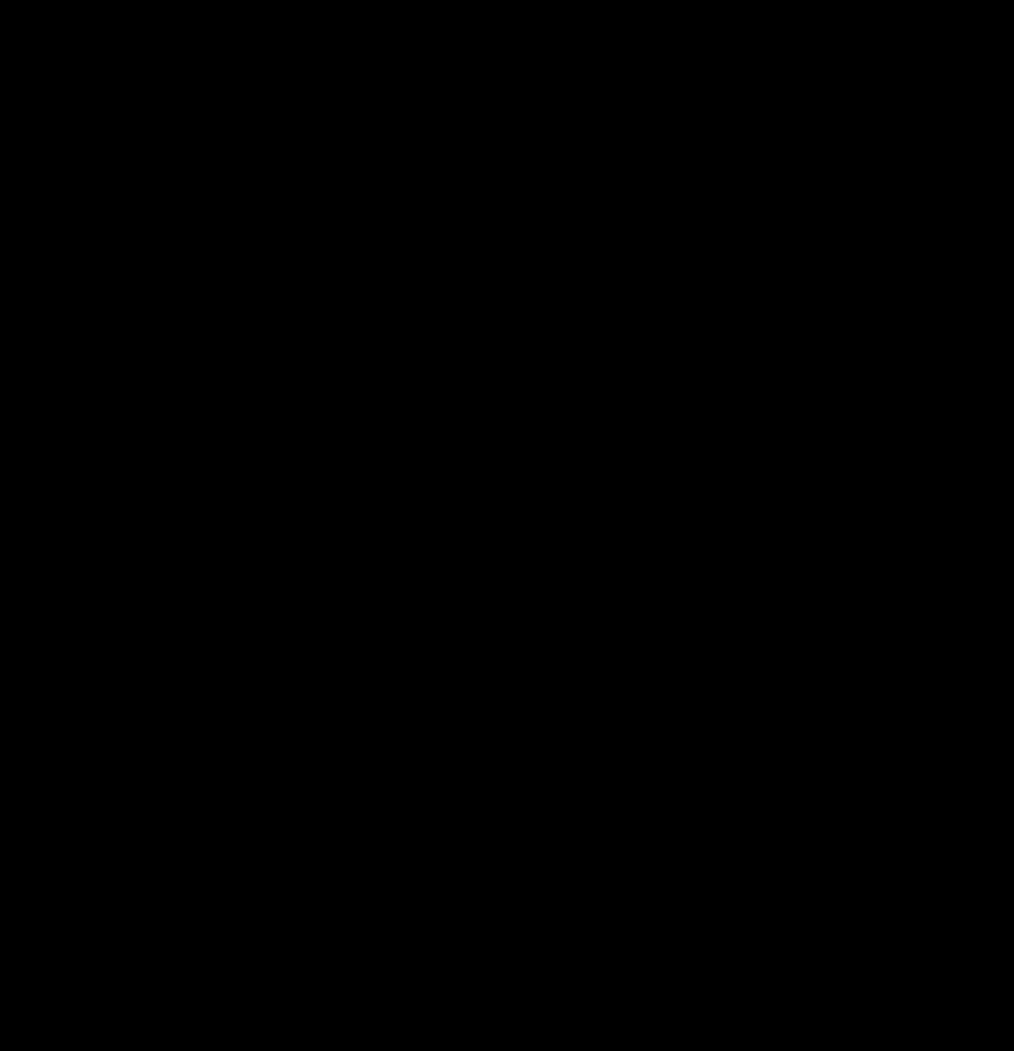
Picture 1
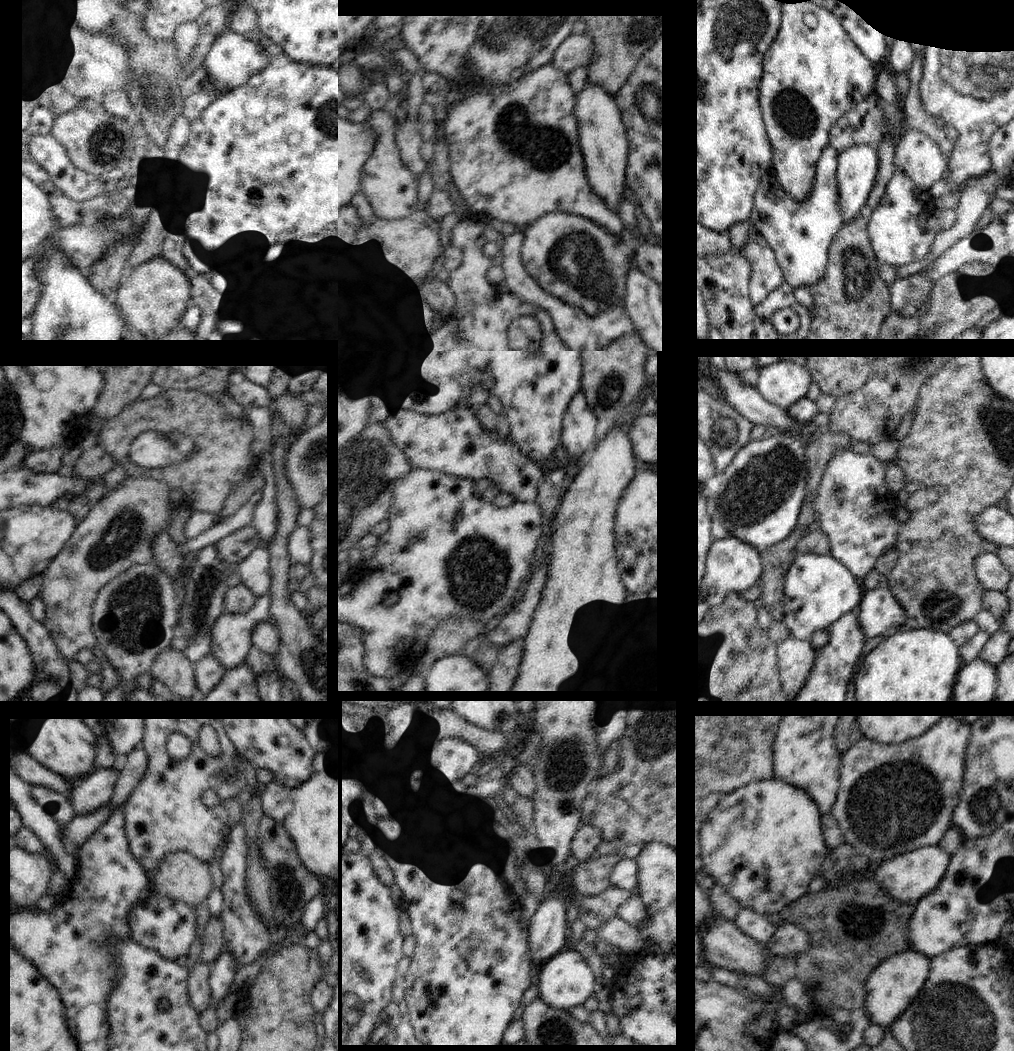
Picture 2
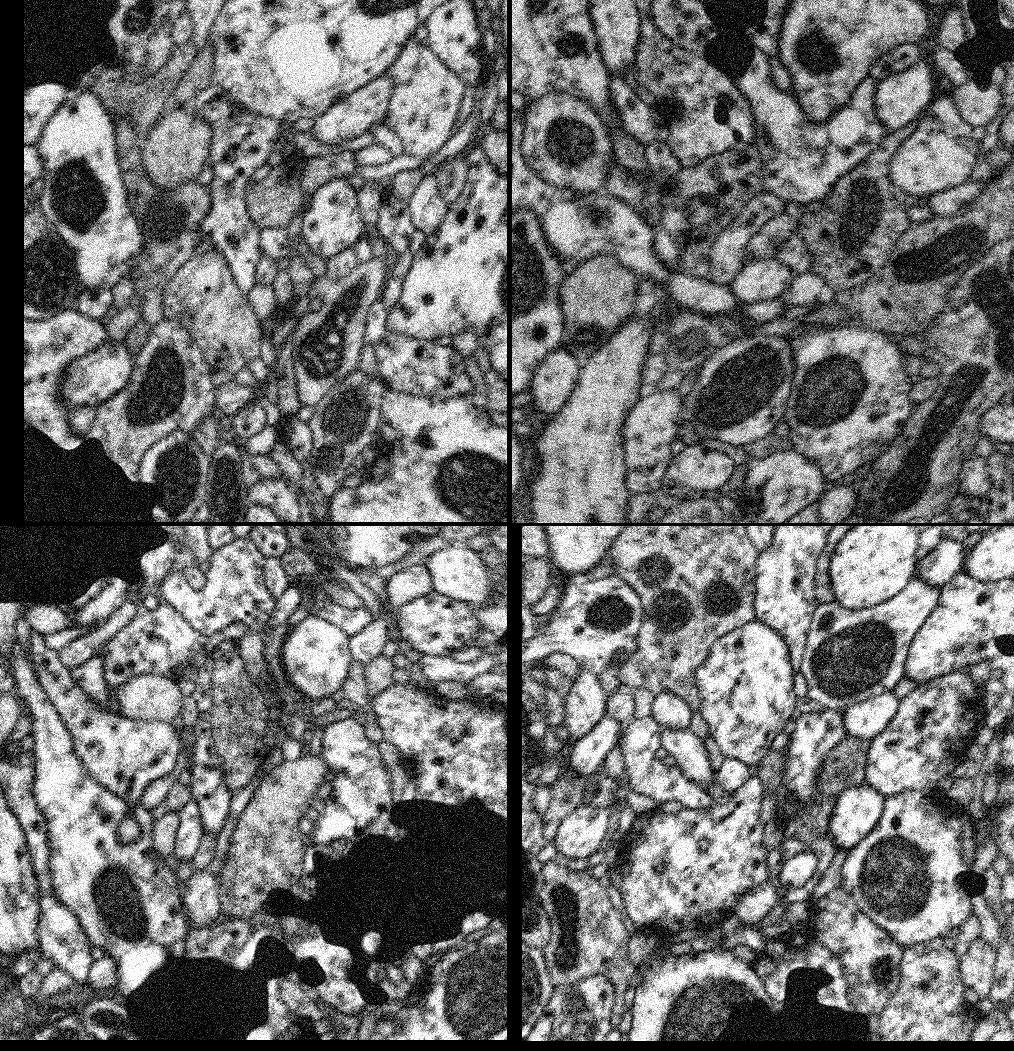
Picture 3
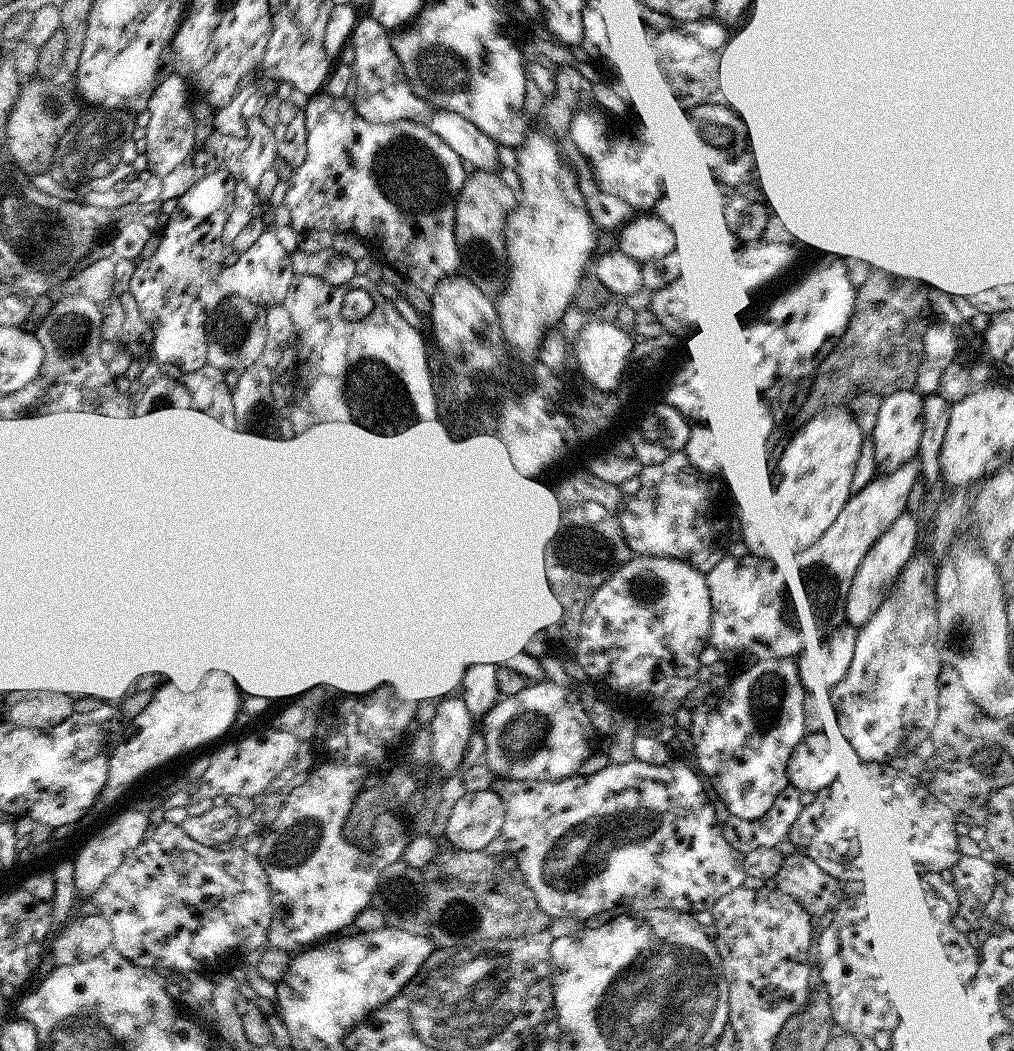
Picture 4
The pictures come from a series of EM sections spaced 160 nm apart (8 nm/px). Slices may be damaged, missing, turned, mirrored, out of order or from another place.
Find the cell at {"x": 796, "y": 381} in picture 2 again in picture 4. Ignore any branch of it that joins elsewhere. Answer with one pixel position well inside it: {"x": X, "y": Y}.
{"x": 647, "y": 236}

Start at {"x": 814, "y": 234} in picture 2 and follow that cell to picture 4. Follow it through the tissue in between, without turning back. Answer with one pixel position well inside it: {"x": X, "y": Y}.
{"x": 680, "y": 64}

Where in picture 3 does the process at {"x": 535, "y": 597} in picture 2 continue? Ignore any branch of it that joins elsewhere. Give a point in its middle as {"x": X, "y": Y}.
{"x": 527, "y": 542}

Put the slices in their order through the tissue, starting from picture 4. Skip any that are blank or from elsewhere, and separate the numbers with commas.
4, 3, 2

